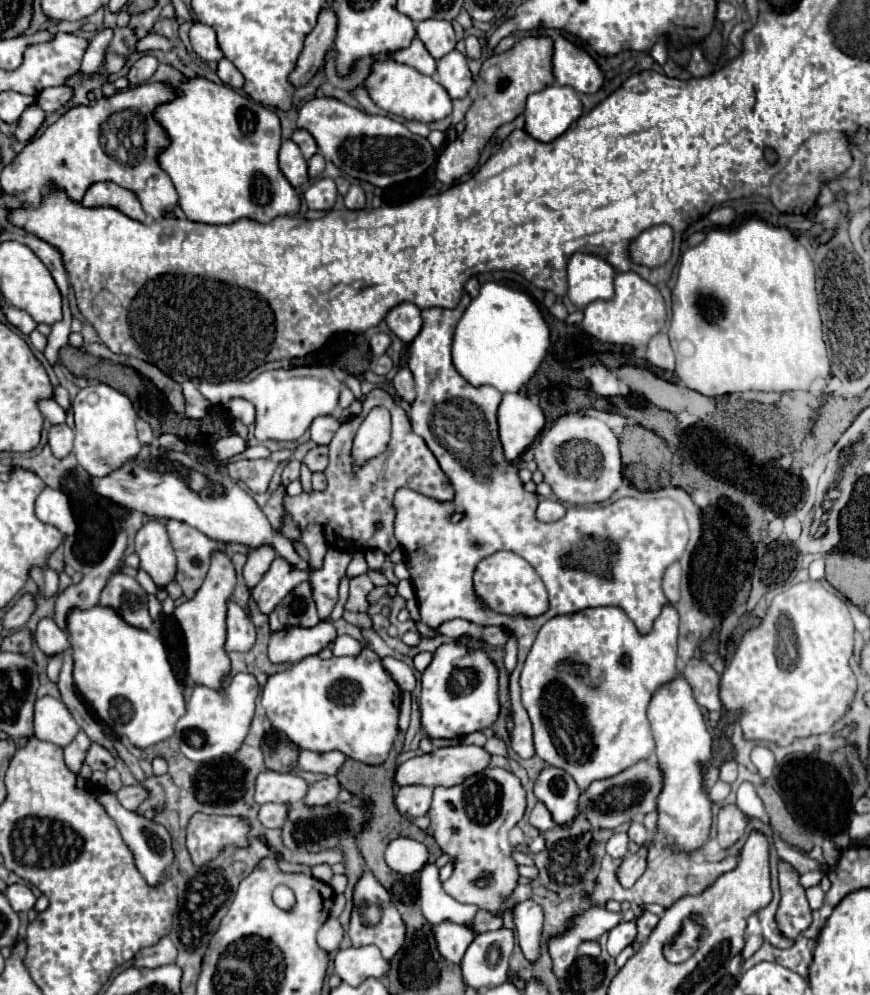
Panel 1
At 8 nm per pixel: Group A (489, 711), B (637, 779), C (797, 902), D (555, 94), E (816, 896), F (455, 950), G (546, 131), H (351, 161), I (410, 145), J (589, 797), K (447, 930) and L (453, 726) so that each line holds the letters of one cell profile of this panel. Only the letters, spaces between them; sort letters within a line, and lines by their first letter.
A L
B J
C
D G
E
F K
H I

